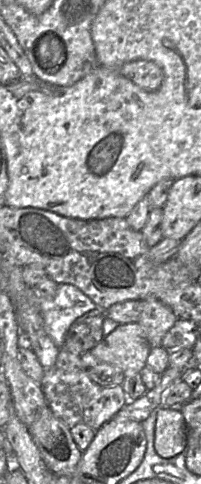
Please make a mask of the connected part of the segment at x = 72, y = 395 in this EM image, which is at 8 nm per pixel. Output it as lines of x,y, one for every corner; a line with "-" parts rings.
64,347
59,349
55,364
45,371
40,386
47,405
69,428
83,423
97,430
113,419
129,401
121,385
106,387
93,382
82,368
80,355

